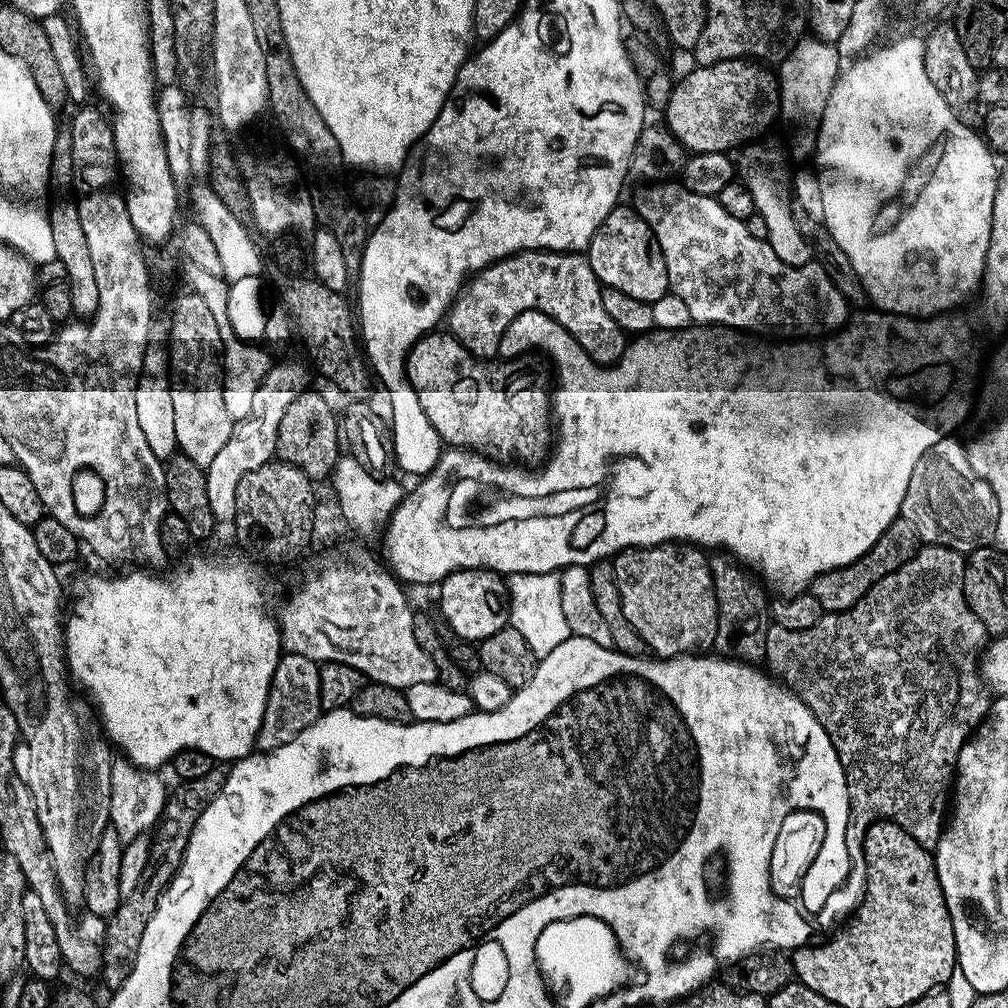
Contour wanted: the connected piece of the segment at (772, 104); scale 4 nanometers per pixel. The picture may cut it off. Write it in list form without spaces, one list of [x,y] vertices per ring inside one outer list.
[[[748,58],[697,66],[686,78],[675,81],[670,102],[662,112],[668,119],[668,131],[692,154],[728,152],[755,141],[756,135],[777,119],[780,102],[777,77],[763,67],[767,68]]]

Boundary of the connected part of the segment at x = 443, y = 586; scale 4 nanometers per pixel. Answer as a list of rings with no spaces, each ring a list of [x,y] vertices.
[[[463,568],[450,573],[438,585],[440,591],[440,612],[456,636],[464,640],[479,642],[498,634],[510,620],[510,601],[505,577],[487,568]]]

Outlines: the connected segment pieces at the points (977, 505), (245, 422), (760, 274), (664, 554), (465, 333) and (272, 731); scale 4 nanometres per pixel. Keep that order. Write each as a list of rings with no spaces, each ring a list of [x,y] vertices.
[[[956,438],[942,442],[934,442],[922,458],[918,458],[918,466],[914,466],[914,474],[910,474],[910,486],[906,486],[906,498],[900,507],[902,519],[910,522],[924,544],[937,544],[952,548],[955,552],[967,554],[975,548],[989,547],[996,539],[998,526],[998,498],[994,490],[978,474],[974,474],[974,466],[968,461],[968,450]]]
[[[273,363],[269,367],[267,374],[262,378],[262,382],[254,394],[254,402],[250,405],[250,414],[246,414],[246,418],[233,423],[230,442],[226,442],[226,446],[222,446],[222,450],[214,457],[214,462],[210,462],[210,466],[206,469],[206,491],[210,498],[210,510],[214,510],[217,521],[235,521],[236,503],[238,502],[238,482],[243,476],[250,474],[250,470],[258,470],[258,466],[267,464],[269,460],[276,456],[278,422],[282,422],[282,414],[286,414],[286,409],[290,406],[290,402],[294,402],[294,398],[298,398],[298,394],[309,387],[309,369],[305,368],[300,364]]]
[[[656,182],[651,186],[644,186],[644,189],[636,196],[634,207],[636,213],[650,226],[650,230],[654,230],[654,238],[658,238],[658,246],[662,250],[668,271],[669,289],[675,296],[682,298],[682,302],[686,302],[686,306],[690,306],[690,318],[697,325],[714,324],[722,328],[743,330],[748,334],[763,334],[768,338],[823,338],[840,331],[849,319],[850,305],[844,301],[842,294],[838,294],[834,282],[830,282],[826,270],[822,270],[820,264],[813,262],[806,266],[794,266],[792,268],[786,262],[782,262],[782,258],[778,258],[778,254],[774,254],[774,250],[768,245],[767,240],[754,238],[749,233],[745,221],[734,218],[731,214],[726,214],[726,210],[722,210],[717,197],[694,194],[680,182]]]
[[[679,542],[655,544],[649,548],[625,548],[616,553],[612,568],[616,572],[622,611],[630,626],[642,634],[642,642],[649,653],[660,658],[690,656],[707,653],[715,645],[718,610],[708,562],[709,557],[701,549]]]
[[[533,250],[516,252],[504,260],[489,264],[465,283],[462,294],[456,297],[452,307],[448,309],[446,328],[458,342],[464,344],[464,349],[477,358],[492,358],[500,351],[500,339],[510,322],[518,318],[526,310],[537,308],[542,314],[554,318],[576,339],[578,346],[586,350],[586,354],[596,364],[611,366],[620,359],[626,347],[626,333],[606,314],[602,307],[602,285],[600,279],[590,270],[587,255],[576,250],[567,252],[549,252]]]
[[[284,652],[281,655],[274,670],[274,678],[270,682],[262,726],[256,735],[255,747],[261,753],[273,752],[278,750],[278,746],[286,746],[290,738],[298,738],[298,734],[302,734],[306,726],[313,724],[322,715],[318,694],[319,677],[320,664],[317,661],[293,652]]]

